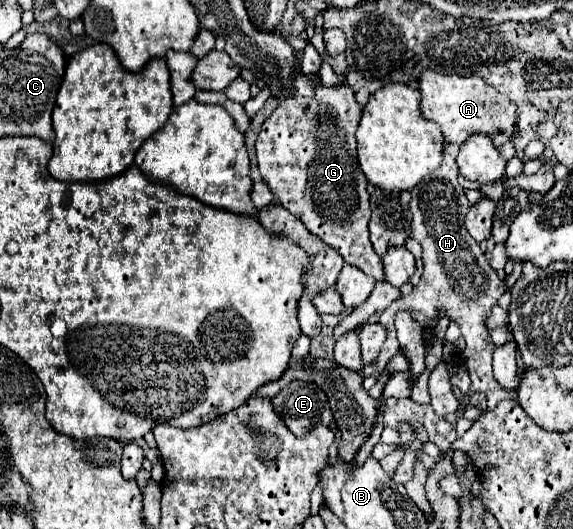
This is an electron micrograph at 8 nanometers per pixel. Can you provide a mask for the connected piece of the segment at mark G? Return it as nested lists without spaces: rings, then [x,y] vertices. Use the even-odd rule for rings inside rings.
[[[298,73],[294,78],[294,95],[292,95],[290,99],[280,101],[280,105],[274,109],[274,113],[264,121],[262,131],[260,131],[260,135],[258,135],[258,139],[256,139],[256,155],[258,155],[260,173],[262,173],[264,181],[268,183],[268,187],[272,189],[272,193],[274,193],[274,197],[276,197],[276,203],[280,203],[282,207],[286,207],[286,209],[288,209],[290,213],[294,213],[296,217],[300,217],[302,223],[308,227],[308,231],[312,231],[312,233],[318,235],[324,243],[328,243],[330,247],[334,247],[334,249],[344,257],[346,263],[350,263],[350,265],[362,269],[366,275],[372,275],[376,281],[384,281],[382,259],[376,255],[376,251],[374,251],[374,247],[372,247],[372,243],[370,243],[370,239],[368,239],[368,221],[370,221],[370,201],[368,201],[368,199],[370,199],[370,195],[368,195],[368,191],[366,191],[368,181],[366,181],[366,177],[364,177],[364,173],[362,173],[362,169],[360,169],[360,165],[358,165],[356,137],[354,137],[356,127],[358,127],[358,123],[360,123],[360,115],[362,115],[362,111],[360,111],[356,99],[354,99],[354,91],[352,91],[348,85],[342,85],[342,87],[332,89],[332,87],[326,87],[322,81],[312,81],[312,79],[308,79],[306,75]]]

